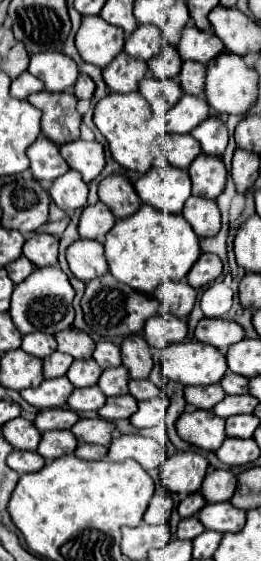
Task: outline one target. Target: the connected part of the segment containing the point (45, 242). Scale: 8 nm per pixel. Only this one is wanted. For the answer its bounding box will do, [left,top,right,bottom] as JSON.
[23,233,59,267]

